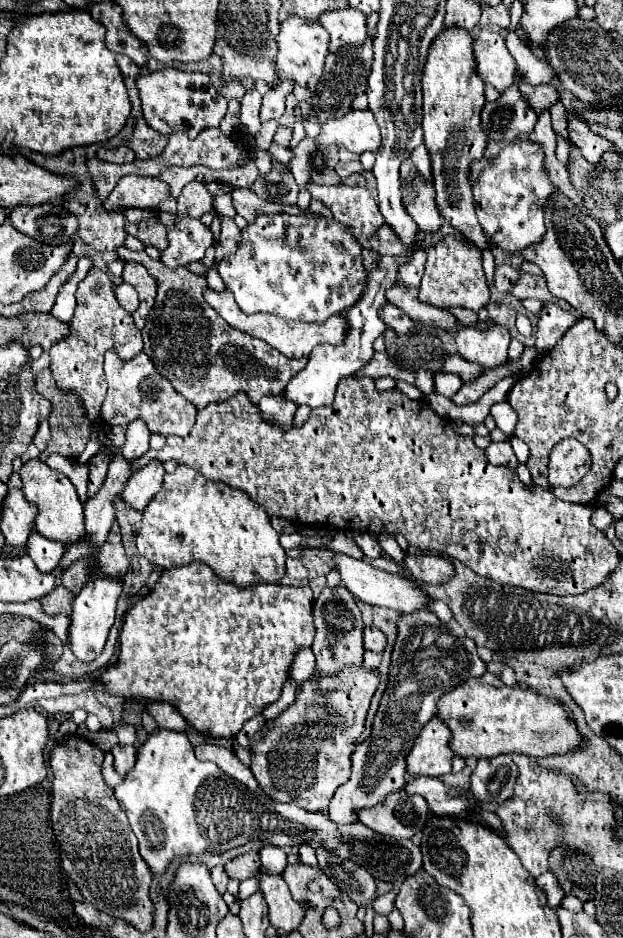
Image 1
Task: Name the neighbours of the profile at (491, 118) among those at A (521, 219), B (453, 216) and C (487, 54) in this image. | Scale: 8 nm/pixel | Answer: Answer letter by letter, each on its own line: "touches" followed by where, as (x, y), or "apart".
A: touches (514, 140)
B: touches (480, 122)
C: touches (511, 84)

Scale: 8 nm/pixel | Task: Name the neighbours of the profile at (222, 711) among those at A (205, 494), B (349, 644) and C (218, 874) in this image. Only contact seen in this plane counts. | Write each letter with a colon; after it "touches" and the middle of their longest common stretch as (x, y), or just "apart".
A: touches (219, 575)
B: touches (313, 623)
C: apart

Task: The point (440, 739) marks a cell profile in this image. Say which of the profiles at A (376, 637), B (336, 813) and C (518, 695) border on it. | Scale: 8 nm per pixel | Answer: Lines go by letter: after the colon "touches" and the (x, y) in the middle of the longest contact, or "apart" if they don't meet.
A: apart
B: touches (413, 744)
C: touches (450, 730)

